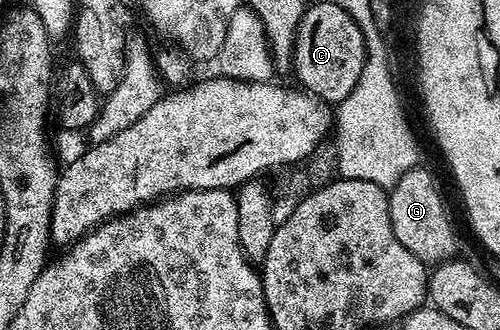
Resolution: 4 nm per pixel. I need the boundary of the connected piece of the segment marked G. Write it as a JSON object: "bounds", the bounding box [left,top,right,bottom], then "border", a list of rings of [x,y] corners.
{"bounds":[388,166,457,266],"border":[[[418,166],[403,174],[399,182],[388,189],[389,213],[395,238],[415,254],[422,264],[436,266],[443,260],[454,259],[457,252],[457,236],[453,233],[453,224],[449,221],[449,212],[445,209],[445,200],[441,197],[441,188],[437,180],[424,166]]]}

